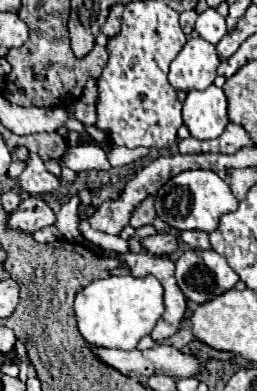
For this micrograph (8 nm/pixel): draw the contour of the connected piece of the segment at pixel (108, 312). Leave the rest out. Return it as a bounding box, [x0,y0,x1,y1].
[74,275,164,349]

